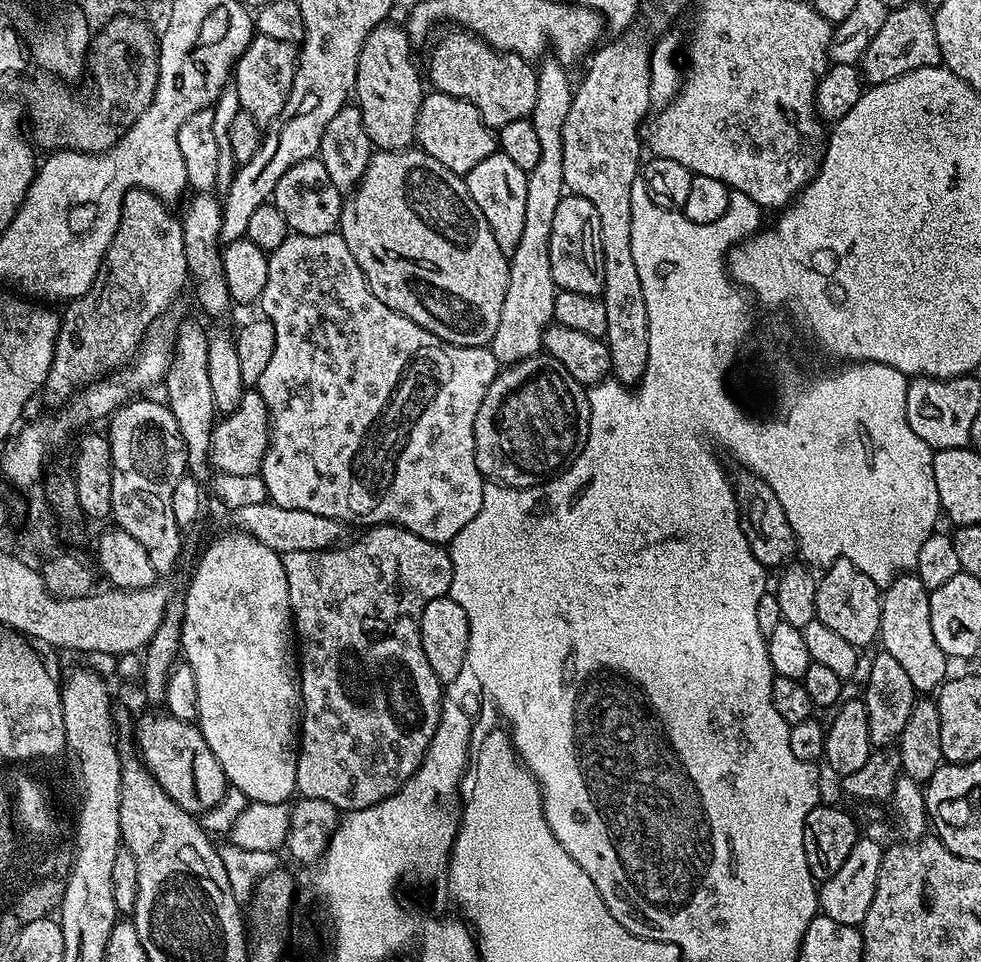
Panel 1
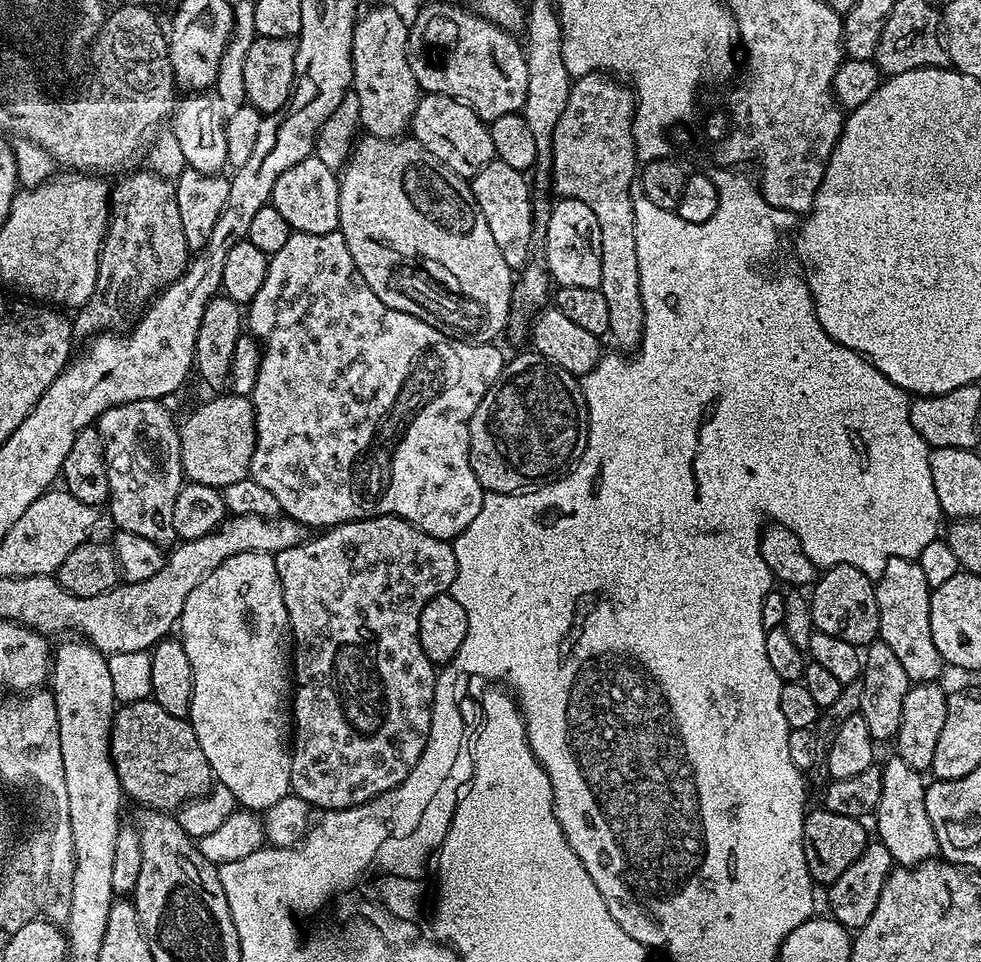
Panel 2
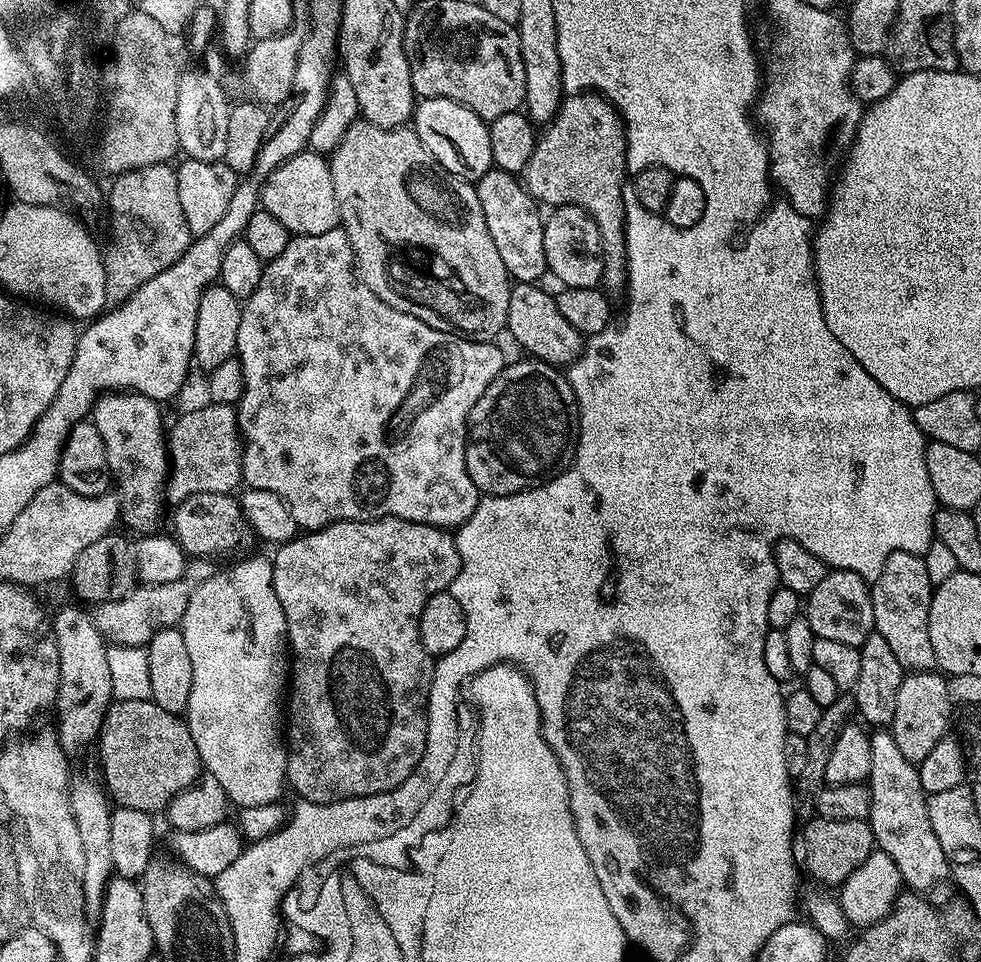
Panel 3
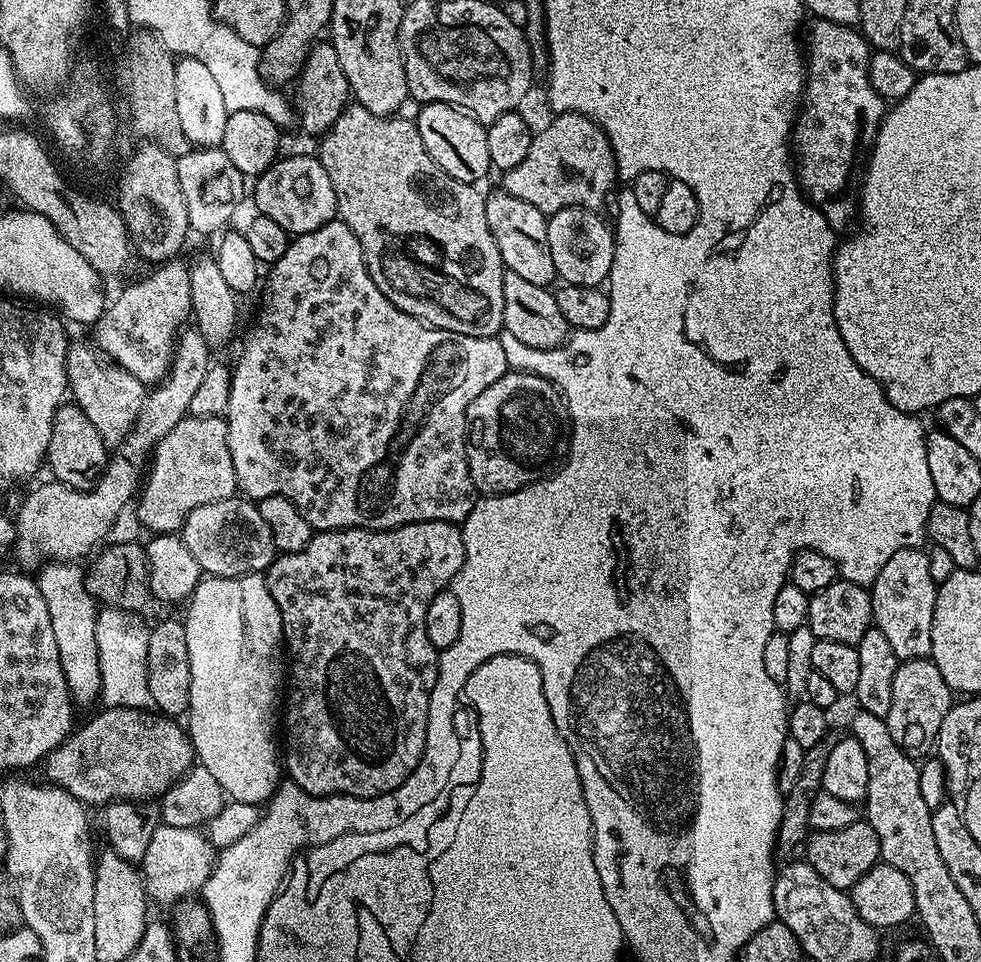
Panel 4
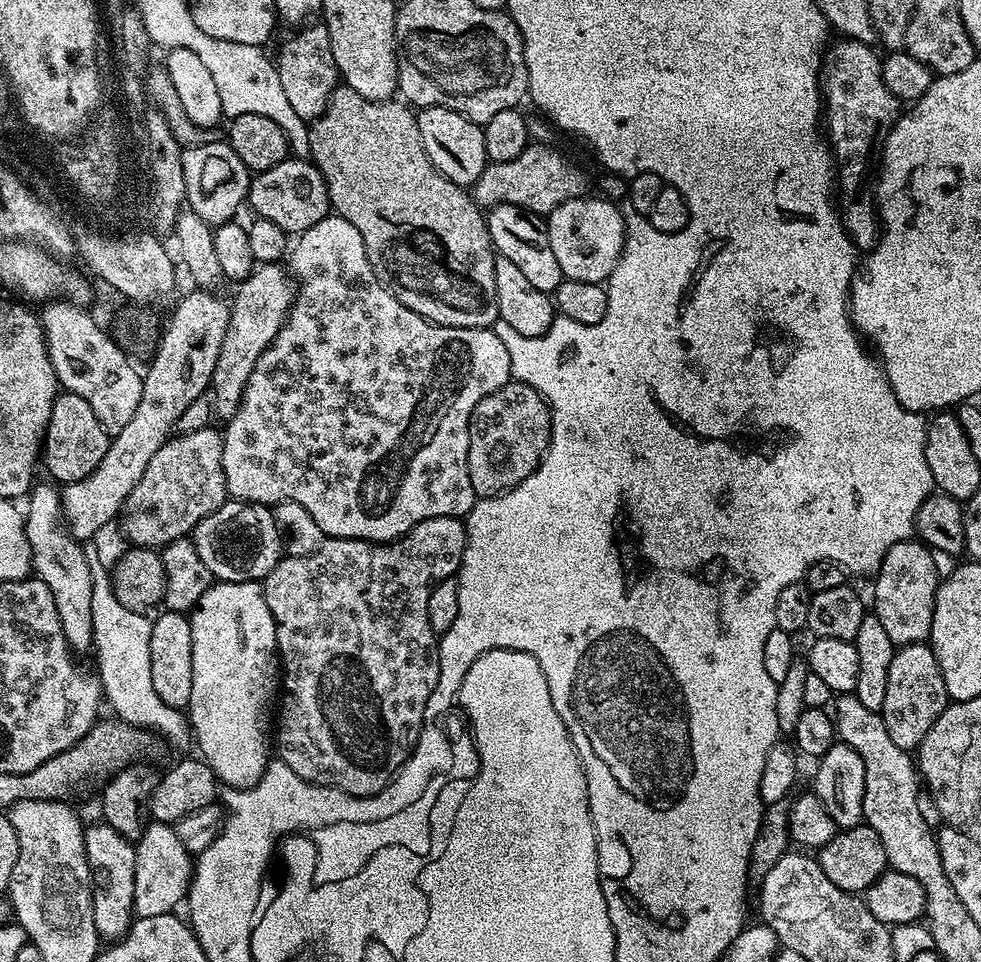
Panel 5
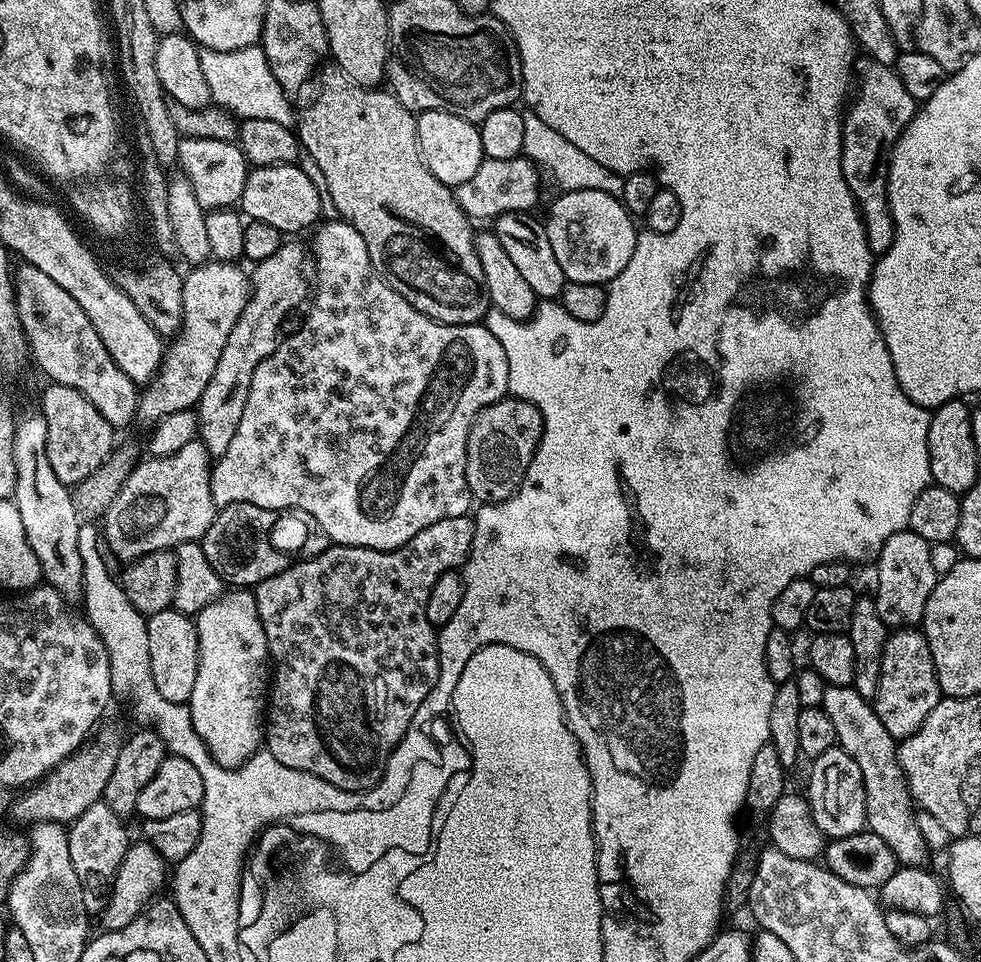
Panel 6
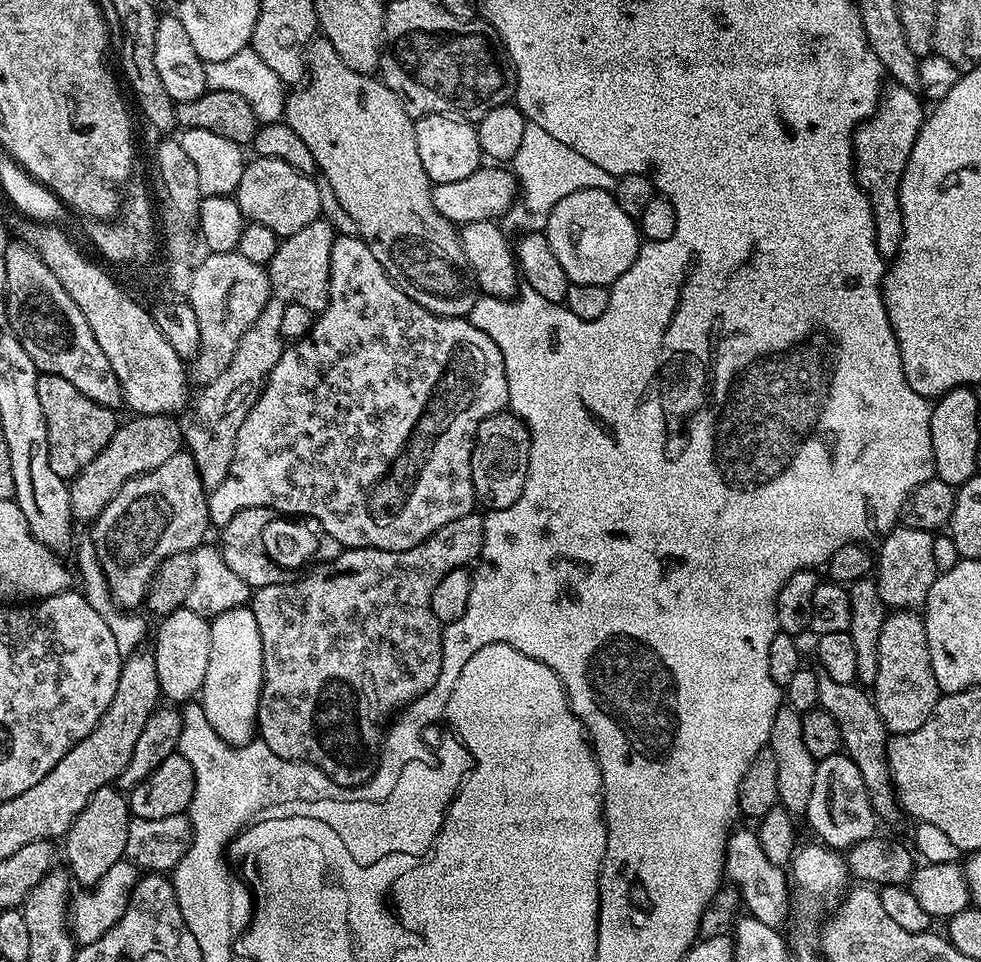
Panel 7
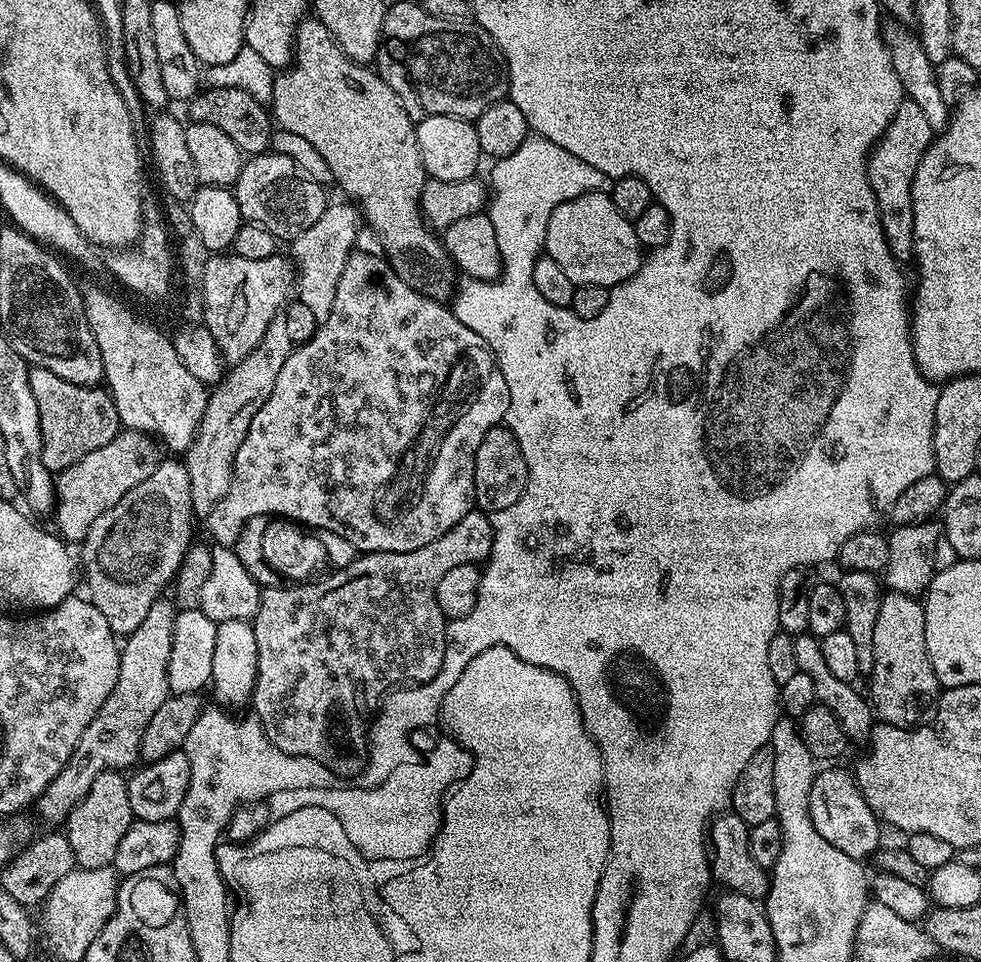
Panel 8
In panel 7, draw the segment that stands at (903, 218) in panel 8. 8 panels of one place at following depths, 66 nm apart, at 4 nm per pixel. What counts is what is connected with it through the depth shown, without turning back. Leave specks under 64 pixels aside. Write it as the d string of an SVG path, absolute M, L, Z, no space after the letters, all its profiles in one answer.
M893 83L883 89L876 113L852 135L852 163L856 169L856 184L868 196L870 210L874 214L878 254L888 262L895 258L900 249L904 233L900 183L910 158L910 150L914 150L918 130L922 130L924 125L926 107L923 103L925 101L913 89Z

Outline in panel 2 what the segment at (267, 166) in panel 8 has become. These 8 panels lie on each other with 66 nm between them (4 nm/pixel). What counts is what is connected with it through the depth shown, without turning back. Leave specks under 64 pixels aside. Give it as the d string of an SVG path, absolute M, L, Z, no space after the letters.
M313 154L290 166L290 170L282 170L282 176L278 178L278 182L274 182L270 203L278 210L278 214L282 214L282 218L286 218L293 232L330 234L340 226L339 193L340 181L337 173Z

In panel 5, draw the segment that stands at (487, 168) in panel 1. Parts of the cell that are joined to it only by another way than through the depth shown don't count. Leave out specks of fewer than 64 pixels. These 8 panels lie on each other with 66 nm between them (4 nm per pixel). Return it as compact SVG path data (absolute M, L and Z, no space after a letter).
M499 204L487 209L486 219L493 249L499 255L510 258L510 262L518 266L522 278L526 278L526 282L534 290L555 293L562 277L558 258L554 258L554 250L550 250L550 238L545 221L535 212L528 212L524 208L509 204Z

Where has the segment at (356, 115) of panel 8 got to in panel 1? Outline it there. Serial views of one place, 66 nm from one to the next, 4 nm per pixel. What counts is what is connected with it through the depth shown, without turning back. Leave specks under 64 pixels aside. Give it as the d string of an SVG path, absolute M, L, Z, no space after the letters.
M416 146L403 148L397 152L373 151L364 177L360 179L360 183L356 185L351 195L343 201L338 231L340 237L346 242L346 246L350 246L350 254L354 254L370 290L382 302L386 302L386 306L390 306L390 310L410 318L415 324L426 330L430 330L430 334L442 338L446 344L457 344L463 348L482 348L491 345L494 330L498 330L502 302L506 302L509 257L504 256L498 242L494 242L494 234L490 230L482 210L478 210L478 202L474 202L474 198L470 198L468 181L461 173L451 172L446 166L442 166L442 162L438 162L438 158L430 158L430 154L426 154Z

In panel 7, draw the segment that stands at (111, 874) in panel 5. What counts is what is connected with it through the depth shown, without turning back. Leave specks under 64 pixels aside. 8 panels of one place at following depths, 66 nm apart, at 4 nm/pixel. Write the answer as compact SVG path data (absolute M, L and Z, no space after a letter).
M109 786L98 790L90 798L90 802L86 802L82 814L74 818L68 835L62 840L64 856L68 859L66 868L75 883L77 880L80 886L97 884L102 874L106 874L106 870L114 866L114 862L125 859L129 819L128 796L119 787Z

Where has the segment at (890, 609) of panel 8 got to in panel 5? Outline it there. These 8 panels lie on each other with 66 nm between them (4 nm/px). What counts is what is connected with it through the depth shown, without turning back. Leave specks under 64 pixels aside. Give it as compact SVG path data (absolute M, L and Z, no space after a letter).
M927 643L897 647L894 658L890 658L886 698L882 701L882 710L879 712L886 722L890 739L904 752L916 750L949 703L946 682L931 647Z

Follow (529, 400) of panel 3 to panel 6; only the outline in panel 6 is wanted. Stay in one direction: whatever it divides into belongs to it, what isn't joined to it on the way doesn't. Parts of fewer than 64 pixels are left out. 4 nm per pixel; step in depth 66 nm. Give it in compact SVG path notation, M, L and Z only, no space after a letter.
M505 398L485 406L470 426L466 450L466 482L473 501L497 504L510 498L524 481L543 433L540 412L525 400Z

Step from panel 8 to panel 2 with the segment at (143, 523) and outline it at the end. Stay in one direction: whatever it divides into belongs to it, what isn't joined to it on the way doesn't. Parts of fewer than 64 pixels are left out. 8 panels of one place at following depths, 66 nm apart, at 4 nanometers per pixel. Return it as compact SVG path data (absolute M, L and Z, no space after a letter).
M216 394L212 397L214 397L213 400L198 405L185 418L184 424L182 420L179 425L180 453L182 454L182 470L189 481L222 490L234 482L249 479L254 450L256 449L256 411L251 399L247 396Z

